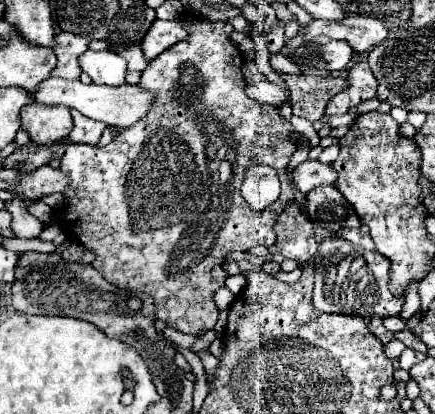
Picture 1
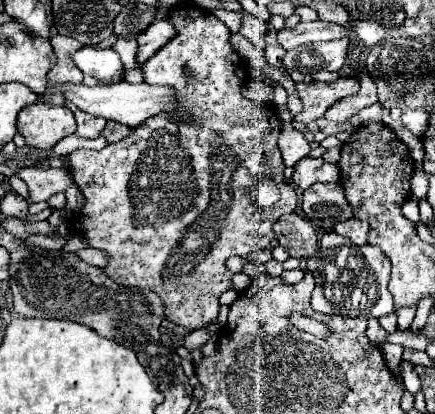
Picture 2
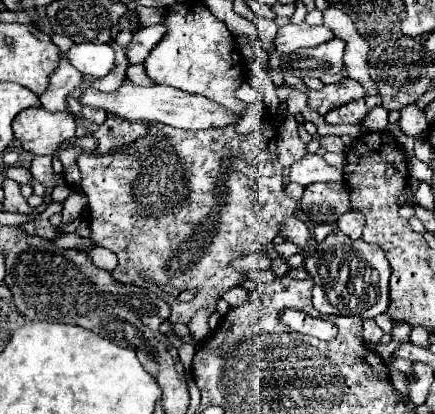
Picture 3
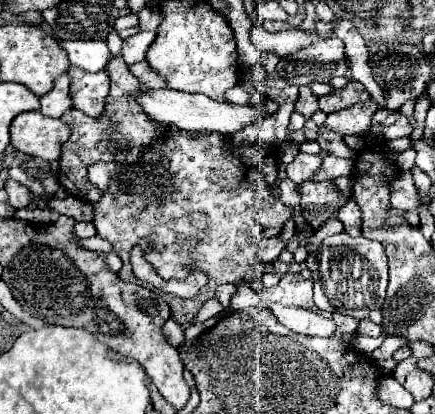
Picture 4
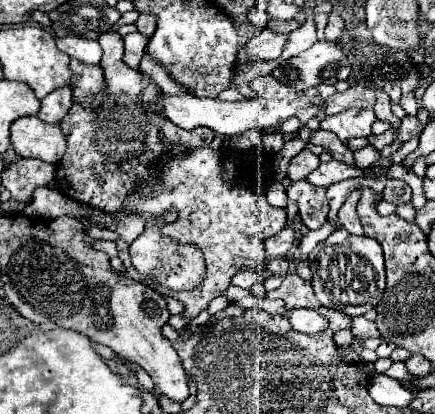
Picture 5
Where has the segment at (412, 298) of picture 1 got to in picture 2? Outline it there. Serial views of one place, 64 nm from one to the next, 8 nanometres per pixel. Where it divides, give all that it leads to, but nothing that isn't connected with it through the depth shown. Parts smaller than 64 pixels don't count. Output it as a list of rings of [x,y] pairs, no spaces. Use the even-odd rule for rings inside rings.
[[[416,304],[400,308],[400,310],[396,312],[396,316],[398,316],[398,330],[406,330],[406,328],[412,324],[414,316],[416,316]]]

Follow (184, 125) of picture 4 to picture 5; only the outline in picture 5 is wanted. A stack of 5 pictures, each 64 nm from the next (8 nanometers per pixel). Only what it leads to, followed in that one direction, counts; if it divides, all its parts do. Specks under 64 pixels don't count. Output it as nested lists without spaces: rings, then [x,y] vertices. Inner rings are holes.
[[[160,94],[158,100],[158,114],[168,118],[170,122],[174,122],[176,126],[184,128],[184,130],[194,130],[198,126],[206,126],[210,130],[214,130],[216,134],[224,134],[224,136],[234,136],[234,134],[242,134],[248,128],[268,128],[274,126],[278,120],[286,120],[288,116],[294,116],[296,110],[306,108],[312,100],[310,98],[298,98],[294,102],[290,100],[264,100],[264,98],[244,98],[240,102],[222,102],[222,100],[212,100],[212,98],[200,98],[196,94]]]

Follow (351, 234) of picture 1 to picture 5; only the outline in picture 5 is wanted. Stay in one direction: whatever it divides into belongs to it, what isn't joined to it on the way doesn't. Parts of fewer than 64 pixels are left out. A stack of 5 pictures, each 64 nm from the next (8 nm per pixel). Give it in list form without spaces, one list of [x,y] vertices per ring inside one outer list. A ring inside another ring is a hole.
[[[354,190],[346,202],[342,204],[338,216],[340,216],[340,222],[342,226],[350,232],[350,234],[362,234],[362,226],[360,226],[360,220],[358,220],[358,212],[356,212],[356,204],[360,200],[360,190]]]

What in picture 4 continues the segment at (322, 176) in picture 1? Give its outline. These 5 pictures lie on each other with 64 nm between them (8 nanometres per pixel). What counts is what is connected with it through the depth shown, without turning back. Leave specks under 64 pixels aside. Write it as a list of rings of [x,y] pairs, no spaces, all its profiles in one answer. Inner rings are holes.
[[[298,154],[288,166],[286,166],[286,176],[296,182],[296,184],[302,184],[302,182],[308,182],[308,180],[314,180],[314,174],[318,172],[322,164],[322,158],[318,154]]]

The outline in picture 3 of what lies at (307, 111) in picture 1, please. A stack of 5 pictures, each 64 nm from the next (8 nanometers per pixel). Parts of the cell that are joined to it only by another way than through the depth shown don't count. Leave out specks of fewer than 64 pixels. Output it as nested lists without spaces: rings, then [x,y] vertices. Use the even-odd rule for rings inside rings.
[[[342,78],[338,84],[324,84],[320,90],[310,90],[308,108],[324,116],[332,108],[346,104],[350,100],[358,100],[362,96],[364,96],[364,88],[356,80]]]

